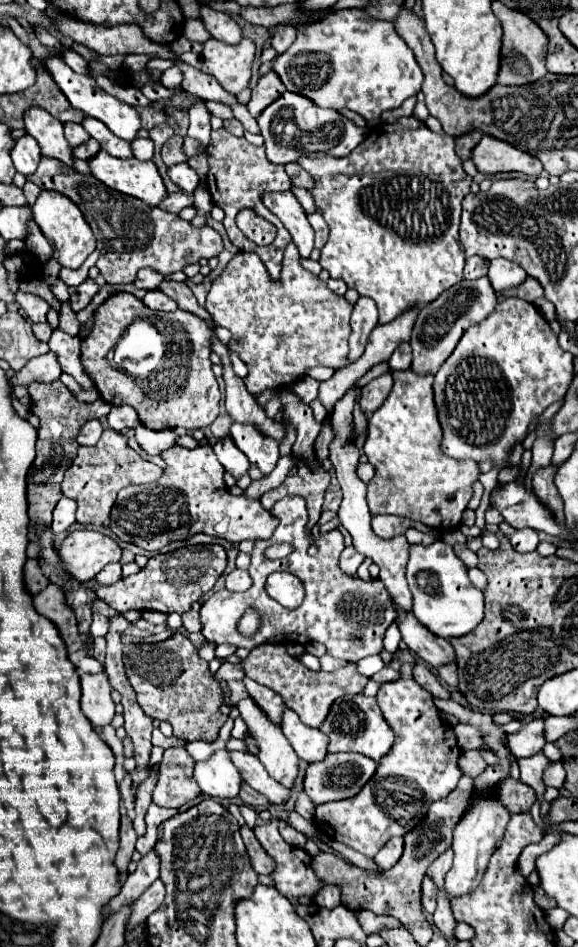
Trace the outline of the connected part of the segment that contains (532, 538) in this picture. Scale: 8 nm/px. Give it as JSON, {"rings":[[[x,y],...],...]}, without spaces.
{"rings":[[[501,523],[499,529],[509,537],[511,545],[521,551],[521,553],[527,553],[527,551],[535,551],[535,547],[539,545],[539,533],[533,531],[533,529],[515,529],[511,527],[509,523]]]}

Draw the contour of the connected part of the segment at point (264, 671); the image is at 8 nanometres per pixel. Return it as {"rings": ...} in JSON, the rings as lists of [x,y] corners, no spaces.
{"rings":[[[267,643],[267,645],[255,647],[239,665],[243,667],[243,671],[249,679],[277,691],[283,697],[285,705],[289,709],[293,709],[301,717],[301,721],[309,727],[319,727],[323,723],[323,719],[329,713],[331,703],[337,697],[361,693],[363,687],[369,681],[365,675],[361,675],[357,671],[355,663],[347,663],[345,667],[341,667],[337,671],[331,671],[331,673],[311,671],[297,657],[291,657],[283,643]]]}

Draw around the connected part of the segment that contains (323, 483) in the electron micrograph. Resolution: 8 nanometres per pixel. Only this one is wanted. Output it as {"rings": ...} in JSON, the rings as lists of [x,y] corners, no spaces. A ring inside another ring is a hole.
{"rings":[[[295,457],[295,467],[289,471],[285,481],[277,487],[267,491],[261,497],[261,505],[271,511],[273,503],[281,501],[285,495],[301,495],[307,501],[307,513],[309,513],[309,523],[307,529],[311,529],[321,515],[321,505],[323,505],[323,495],[329,485],[329,473],[319,469],[309,469],[299,457]]]}

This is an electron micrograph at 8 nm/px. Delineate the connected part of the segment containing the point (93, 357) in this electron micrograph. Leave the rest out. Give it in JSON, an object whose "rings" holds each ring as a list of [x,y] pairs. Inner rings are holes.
{"rings":[[[119,291],[111,297],[107,297],[97,311],[93,313],[93,329],[91,333],[81,341],[81,363],[87,371],[87,375],[95,381],[97,391],[101,395],[101,399],[105,397],[115,397],[117,403],[111,405],[131,405],[137,409],[141,423],[147,429],[153,431],[163,431],[163,429],[175,429],[175,427],[185,427],[187,431],[195,431],[195,429],[203,429],[207,425],[211,425],[217,415],[219,415],[219,385],[217,379],[213,375],[213,363],[211,363],[211,337],[213,337],[213,323],[205,321],[205,319],[197,319],[197,315],[189,315],[187,311],[177,309],[175,313],[163,313],[163,311],[153,311],[147,309],[139,297],[135,297],[133,293],[127,291]],[[133,319],[143,319],[147,323],[151,323],[157,331],[159,331],[159,361],[155,363],[155,357],[151,357],[149,367],[145,365],[145,373],[137,373],[137,361],[133,361],[133,371],[123,369],[117,371],[117,367],[111,365],[109,361],[109,353],[113,351],[113,347],[117,345],[117,339],[121,337],[121,331],[125,331],[125,327],[129,327],[129,323],[133,323]]]}

